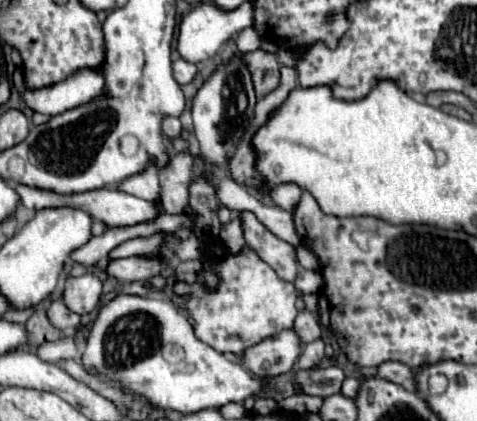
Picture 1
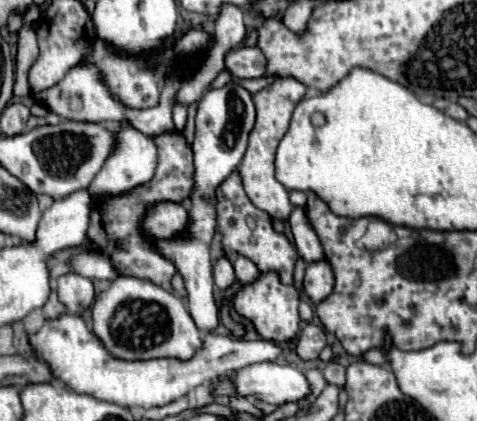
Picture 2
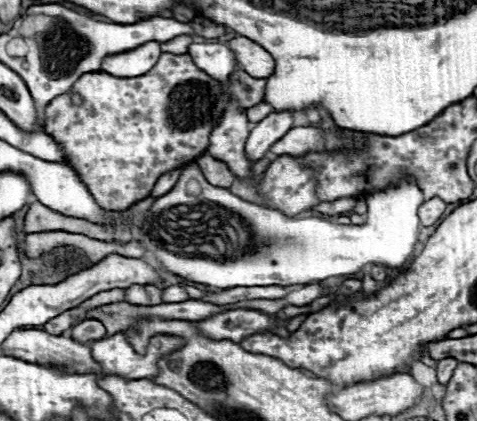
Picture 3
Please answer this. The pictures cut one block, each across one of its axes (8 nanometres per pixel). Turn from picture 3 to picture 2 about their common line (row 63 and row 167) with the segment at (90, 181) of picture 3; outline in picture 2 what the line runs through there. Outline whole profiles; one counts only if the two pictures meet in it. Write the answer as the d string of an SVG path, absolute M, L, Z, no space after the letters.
M170 132L154 138L158 146L158 168L150 182L134 188L128 194L114 196L114 198L100 198L96 200L96 212L92 204L90 214L90 228L88 238L94 242L94 246L108 254L114 262L114 268L122 276L138 276L140 280L150 280L166 290L170 290L170 278L176 274L176 268L170 260L162 258L150 244L148 238L140 232L140 220L148 206L156 202L182 202L182 198L192 192L192 150L188 148L186 140L180 132Z

